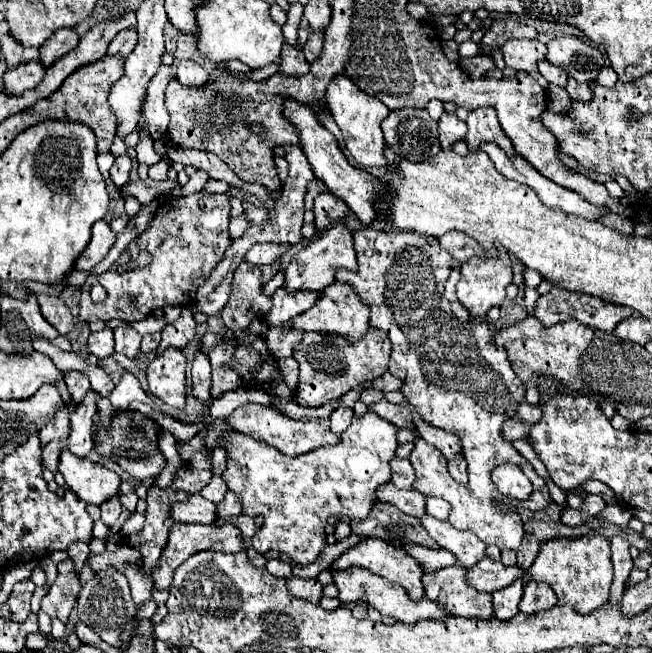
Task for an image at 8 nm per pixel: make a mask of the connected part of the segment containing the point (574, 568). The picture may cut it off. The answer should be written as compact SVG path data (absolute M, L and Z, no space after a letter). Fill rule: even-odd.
M588 533L576 539L550 539L540 545L538 557L528 569L534 581L548 581L558 595L560 605L574 605L582 615L592 613L608 601L612 585L612 563L610 563L610 541L600 533Z

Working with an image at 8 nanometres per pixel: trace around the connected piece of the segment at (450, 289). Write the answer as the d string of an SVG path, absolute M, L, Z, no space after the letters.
M452 269L448 281L446 281L446 291L444 291L444 297L448 301L456 301L456 283L460 279L460 269Z

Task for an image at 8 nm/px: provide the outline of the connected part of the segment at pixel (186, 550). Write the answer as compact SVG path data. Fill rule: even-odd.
M174 523L170 537L168 537L168 545L162 553L162 567L152 571L152 581L156 589L168 589L174 577L174 571L182 565L184 559L188 559L190 555L194 555L196 551L228 551L228 553L236 553L242 551L242 533L238 531L238 527L234 527L232 523L224 523L222 527L218 525L182 525L182 523Z

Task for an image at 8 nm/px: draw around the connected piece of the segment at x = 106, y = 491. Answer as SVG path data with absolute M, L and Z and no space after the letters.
M70 451L60 453L58 471L64 475L66 487L88 505L100 505L120 489L120 477L116 473L104 465L90 463L86 457L76 457Z

